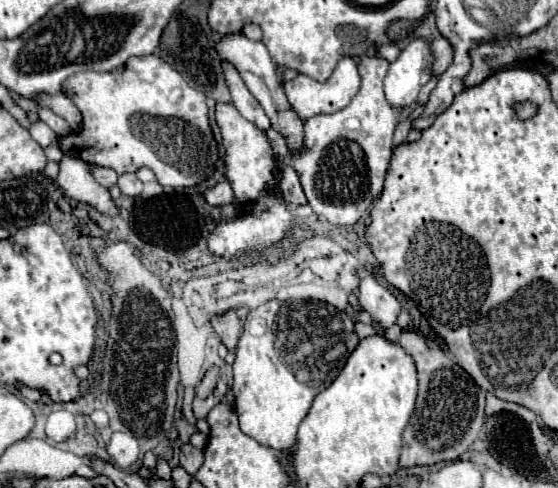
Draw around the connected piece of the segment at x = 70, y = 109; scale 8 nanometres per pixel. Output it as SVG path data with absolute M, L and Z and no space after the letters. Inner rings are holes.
M55 94L55 96L39 96L39 106L43 108L49 108L53 110L55 114L63 116L69 126L79 132L81 130L81 124L83 124L83 118L81 118L81 112L77 110L77 106L69 100L67 94Z

